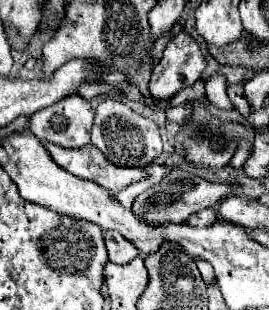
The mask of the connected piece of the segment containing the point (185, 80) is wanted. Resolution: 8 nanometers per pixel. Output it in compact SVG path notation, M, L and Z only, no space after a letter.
M180 32L174 42L164 50L160 64L154 66L150 78L150 92L156 100L168 100L182 88L192 86L202 70L206 60L194 40L186 32Z

